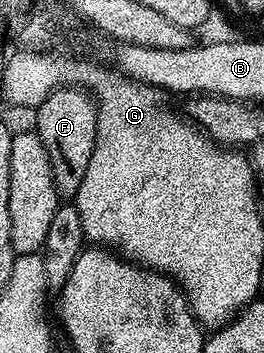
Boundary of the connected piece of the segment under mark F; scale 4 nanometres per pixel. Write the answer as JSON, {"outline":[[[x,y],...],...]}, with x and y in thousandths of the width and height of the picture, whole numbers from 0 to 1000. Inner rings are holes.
{"outline":[[[231,246],[201,255],[178,283],[136,303],[129,323],[125,363],[178,419],[216,552],[239,567],[280,564],[314,516],[314,496],[330,487],[356,397],[367,391],[364,286],[303,246]]]}

